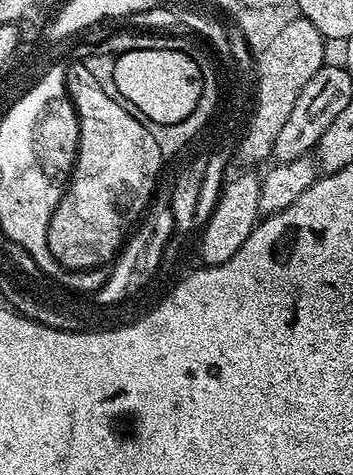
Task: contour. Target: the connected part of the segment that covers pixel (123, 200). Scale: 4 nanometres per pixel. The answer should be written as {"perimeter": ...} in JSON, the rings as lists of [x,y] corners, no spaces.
{"perimeter":[[[81,63],[69,64],[65,83],[68,84],[72,106],[76,108],[76,118],[80,120],[80,146],[76,149],[72,176],[50,219],[48,246],[50,255],[54,255],[62,267],[88,270],[109,264],[120,253],[126,238],[149,208],[146,198],[154,185],[153,173],[156,173],[157,158],[162,153],[162,147],[151,133],[153,130],[127,104],[106,95]]]}

